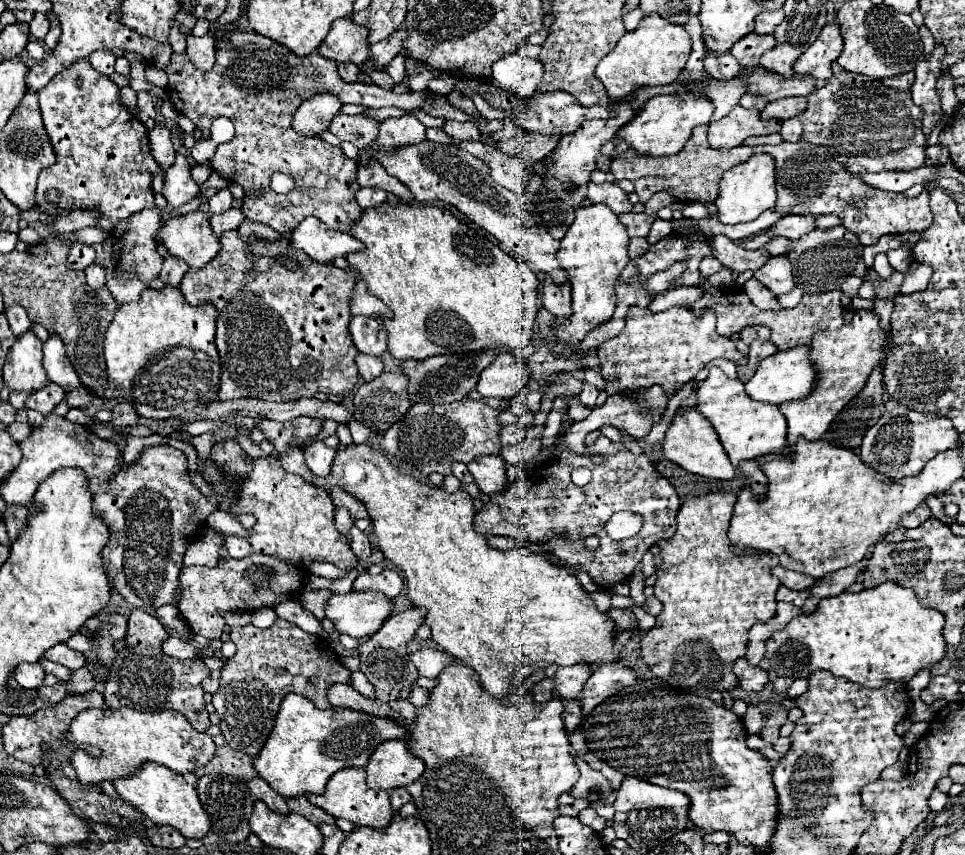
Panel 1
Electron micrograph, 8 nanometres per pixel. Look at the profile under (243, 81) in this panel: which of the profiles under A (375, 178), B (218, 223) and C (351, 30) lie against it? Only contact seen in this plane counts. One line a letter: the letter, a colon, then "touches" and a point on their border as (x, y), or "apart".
A: touches (356, 176)
B: touches (243, 213)
C: touches (326, 57)

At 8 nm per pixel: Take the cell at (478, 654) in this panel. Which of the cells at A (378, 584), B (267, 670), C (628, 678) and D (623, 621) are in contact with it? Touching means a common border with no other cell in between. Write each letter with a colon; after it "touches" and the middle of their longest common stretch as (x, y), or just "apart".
A: touches (401, 576)
B: apart
C: touches (606, 661)
D: touches (612, 620)

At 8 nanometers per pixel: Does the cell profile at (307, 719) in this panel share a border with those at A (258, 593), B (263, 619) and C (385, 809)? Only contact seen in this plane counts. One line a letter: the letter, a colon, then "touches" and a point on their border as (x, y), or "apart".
A: apart
B: apart
C: touches (331, 776)

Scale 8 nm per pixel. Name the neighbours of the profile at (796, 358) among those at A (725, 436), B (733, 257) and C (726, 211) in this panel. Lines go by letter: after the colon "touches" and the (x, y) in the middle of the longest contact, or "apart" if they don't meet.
A: touches (756, 400)
B: apart
C: apart

